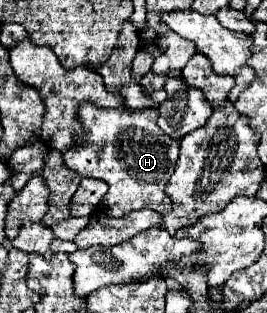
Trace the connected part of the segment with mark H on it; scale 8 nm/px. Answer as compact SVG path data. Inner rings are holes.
M82 103L78 107L78 119L82 123L82 137L76 135L78 143L64 153L64 163L80 177L100 179L108 185L108 193L100 201L102 213L122 217L140 209L152 209L158 213L172 209L164 187L176 169L180 141L166 137L158 127L158 109L130 111L124 107L106 109Z

